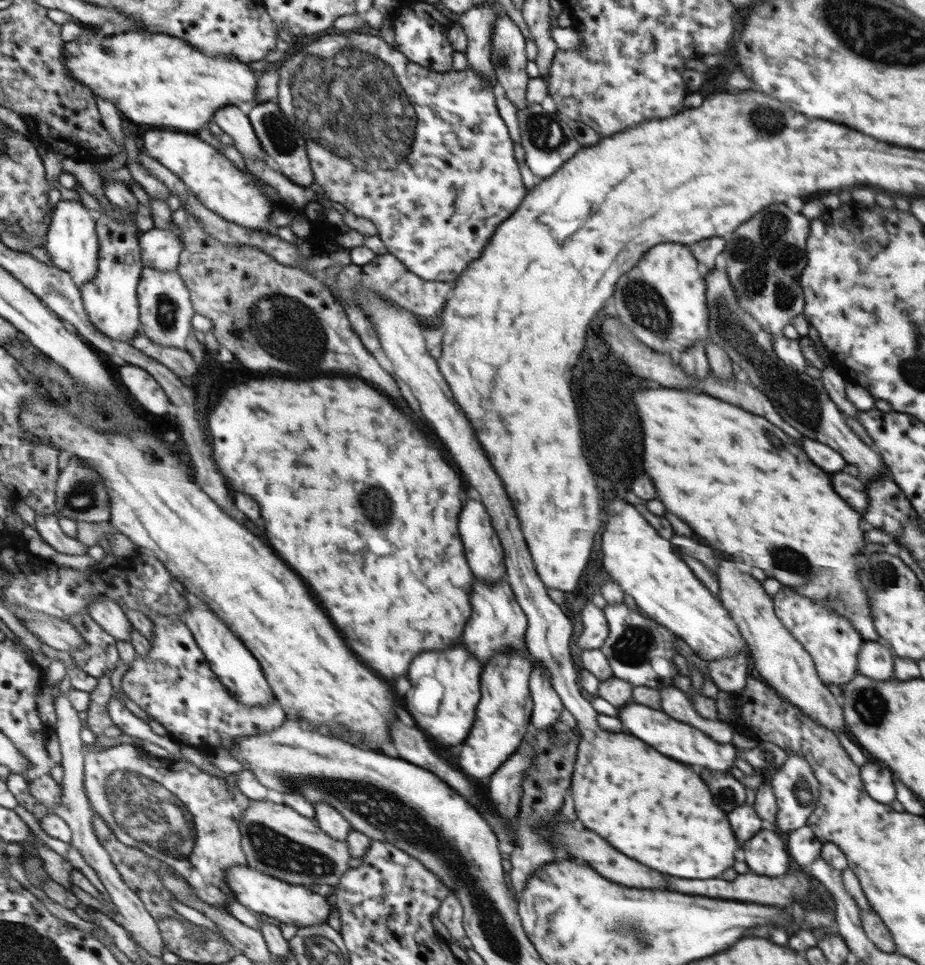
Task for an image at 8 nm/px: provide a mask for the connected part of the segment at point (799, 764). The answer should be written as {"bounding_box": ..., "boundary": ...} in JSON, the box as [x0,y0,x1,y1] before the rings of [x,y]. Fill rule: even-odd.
{"bounding_box":[770,754,819,834],"boundary":[[[787,754],[788,759],[780,769],[772,771],[770,775],[776,801],[778,801],[778,818],[776,824],[780,832],[788,834],[807,825],[808,818],[813,815],[817,806],[819,794],[819,782],[814,776],[811,766],[805,758],[795,754]]]}

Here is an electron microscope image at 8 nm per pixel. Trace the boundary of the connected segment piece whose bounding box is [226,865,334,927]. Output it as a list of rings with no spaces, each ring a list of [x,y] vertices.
[[[238,865],[228,871],[227,882],[237,896],[236,900],[254,913],[267,914],[278,919],[282,924],[297,924],[300,927],[320,926],[327,923],[332,916],[332,904],[328,897],[318,894],[304,885],[290,884],[267,873],[260,872],[252,866]]]

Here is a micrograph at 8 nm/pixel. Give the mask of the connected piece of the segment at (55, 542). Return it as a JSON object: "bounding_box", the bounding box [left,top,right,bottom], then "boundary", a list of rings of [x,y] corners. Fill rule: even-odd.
{"bounding_box":[35,514,90,556],"boundary":[[[36,514],[35,525],[41,536],[57,551],[71,555],[78,553],[78,556],[89,554],[90,546],[66,534],[59,514],[50,516]]]}

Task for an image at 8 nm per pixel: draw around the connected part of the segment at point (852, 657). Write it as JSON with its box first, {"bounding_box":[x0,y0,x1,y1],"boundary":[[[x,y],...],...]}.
{"bounding_box":[774,585,863,685],"boundary":[[[783,585],[774,597],[775,612],[783,624],[803,644],[815,661],[815,668],[826,684],[843,685],[850,682],[859,667],[858,653],[863,643],[860,633],[848,619],[830,607],[800,596],[793,588]]]}

